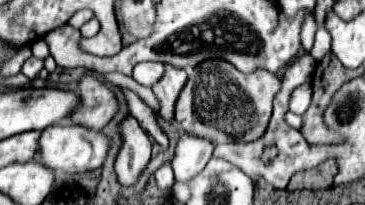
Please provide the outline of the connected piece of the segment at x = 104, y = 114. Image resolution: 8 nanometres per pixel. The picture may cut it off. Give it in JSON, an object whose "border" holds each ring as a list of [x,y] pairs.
{"border":[[[85,76],[79,82],[77,94],[81,94],[81,108],[69,118],[75,124],[85,124],[87,128],[101,130],[117,112],[117,100],[113,92],[93,76]]]}

